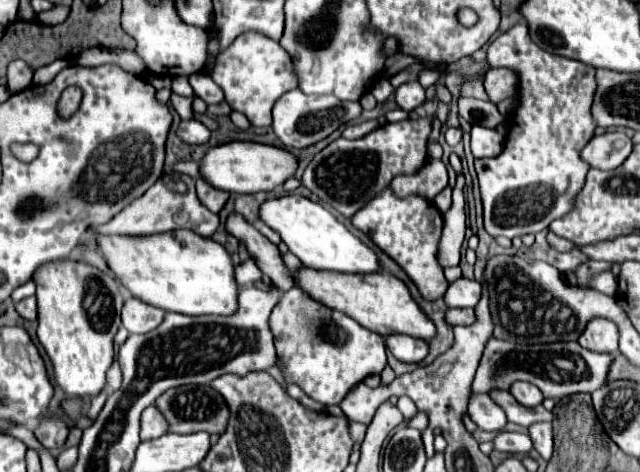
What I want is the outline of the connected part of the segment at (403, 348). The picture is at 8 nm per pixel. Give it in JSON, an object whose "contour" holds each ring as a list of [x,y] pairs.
{"contour":[[[400,333],[388,335],[386,337],[386,347],[390,349],[390,353],[404,363],[418,363],[426,357],[428,353],[428,345],[422,339],[416,337],[404,337]]]}

